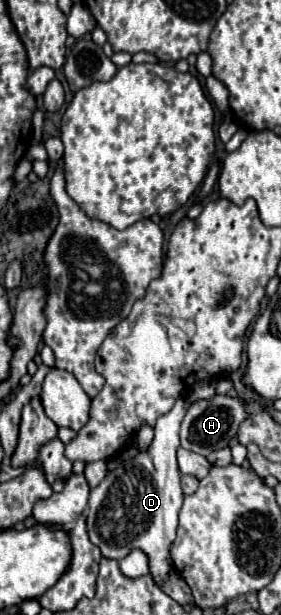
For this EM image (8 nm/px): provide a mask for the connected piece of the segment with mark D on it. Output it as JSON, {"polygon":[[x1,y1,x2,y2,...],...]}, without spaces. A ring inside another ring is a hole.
{"polygon":[[177,399,175,407,167,415,161,415,157,419,155,439,153,439,153,445,147,449,147,453,141,451,135,461,109,473,95,489,91,489,91,495,89,495,89,509,87,509,89,539,101,549,103,557,109,557,109,559,119,559,119,555,127,555,131,549,143,549,149,555,151,575,157,585,161,585,163,579,167,579,167,571,171,569,169,545,171,545,171,539,175,539,177,515,179,515,179,507,183,503,181,475,179,475,175,451,179,449,179,425,181,425,185,413,187,413,187,401]]}

